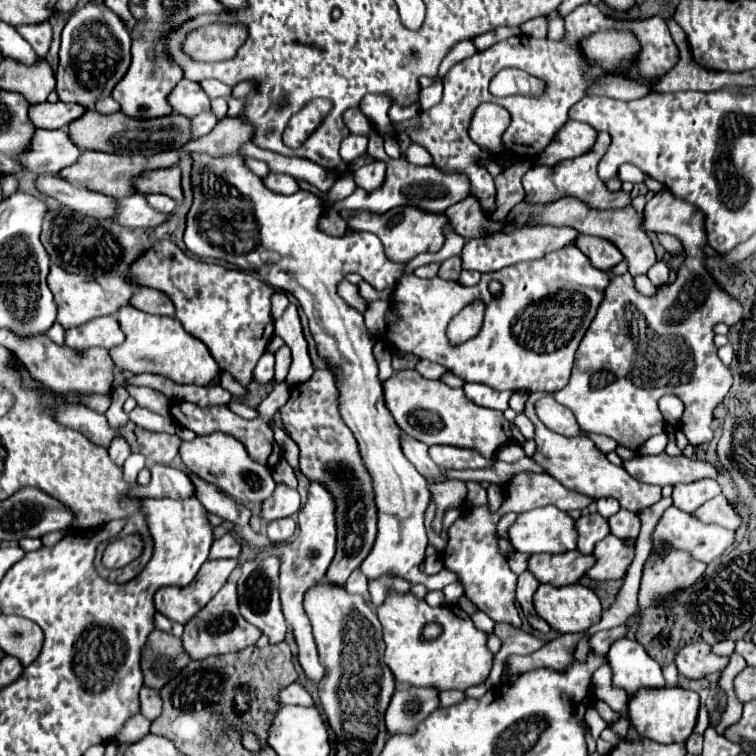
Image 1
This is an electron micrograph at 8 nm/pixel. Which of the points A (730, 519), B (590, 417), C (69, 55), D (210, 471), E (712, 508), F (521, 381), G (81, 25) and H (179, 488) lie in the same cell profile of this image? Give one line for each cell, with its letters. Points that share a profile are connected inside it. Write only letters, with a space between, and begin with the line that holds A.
A E
B
C G
D
F
H

